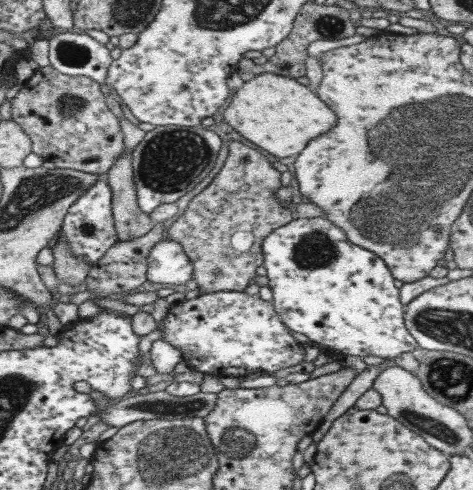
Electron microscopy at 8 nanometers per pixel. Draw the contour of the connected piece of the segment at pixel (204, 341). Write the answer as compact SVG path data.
M220 291L186 300L181 298L172 303L167 316L158 328L164 328L164 339L182 352L188 368L210 375L245 377L256 371L276 372L281 368L294 366L304 360L305 345L296 341L292 330L284 325L276 313L272 301L266 302L260 295L248 295L244 291Z

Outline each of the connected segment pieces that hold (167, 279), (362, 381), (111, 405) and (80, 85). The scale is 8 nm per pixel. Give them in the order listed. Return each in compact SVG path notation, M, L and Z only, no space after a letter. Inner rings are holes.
M166 235L148 253L148 280L180 287L193 278L194 264L180 243Z
M393 359L386 360L382 364L368 366L364 371L357 374L356 378L352 380L352 384L342 392L342 396L336 400L334 406L332 406L332 410L326 414L320 426L318 426L312 434L313 441L318 444L330 428L332 422L334 422L334 419L342 416L348 409L352 408L354 403L356 403L367 390L372 388L372 384L374 380L378 378L380 372L394 364Z
M165 390L147 394L130 393L120 399L113 400L102 394L96 398L96 406L98 406L100 420L104 424L108 424L109 427L122 428L137 420L174 419L176 416L204 418L216 405L216 397L218 397L216 393L202 391L190 396L177 397Z
M42 67L18 90L11 102L12 120L22 126L32 141L32 152L44 160L54 159L67 169L105 177L124 149L123 133L118 118L108 109L100 84L87 76L64 75L54 68Z

